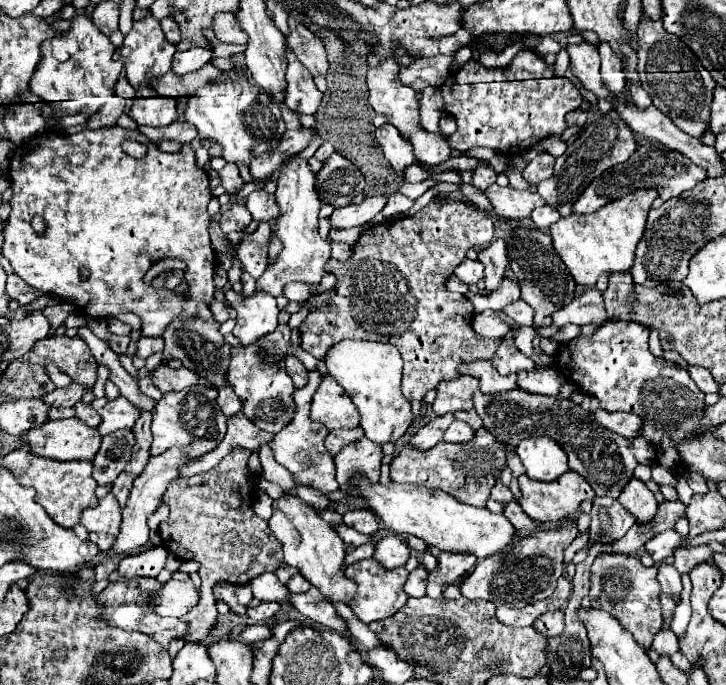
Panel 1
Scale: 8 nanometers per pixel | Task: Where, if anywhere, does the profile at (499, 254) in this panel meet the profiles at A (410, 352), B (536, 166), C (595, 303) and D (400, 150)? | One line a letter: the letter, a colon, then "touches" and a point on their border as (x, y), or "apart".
A: touches (486, 246)
B: apart
C: apart
D: apart

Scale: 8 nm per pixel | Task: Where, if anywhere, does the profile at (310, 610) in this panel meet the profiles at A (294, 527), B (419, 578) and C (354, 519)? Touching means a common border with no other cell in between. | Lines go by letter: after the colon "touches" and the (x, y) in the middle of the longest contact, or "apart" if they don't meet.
A: touches (321, 592)
B: apart
C: apart

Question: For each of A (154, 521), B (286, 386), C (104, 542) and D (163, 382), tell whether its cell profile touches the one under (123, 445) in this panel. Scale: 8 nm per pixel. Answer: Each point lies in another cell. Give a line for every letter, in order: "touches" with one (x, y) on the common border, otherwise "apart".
A: apart
B: apart
C: apart
D: apart

